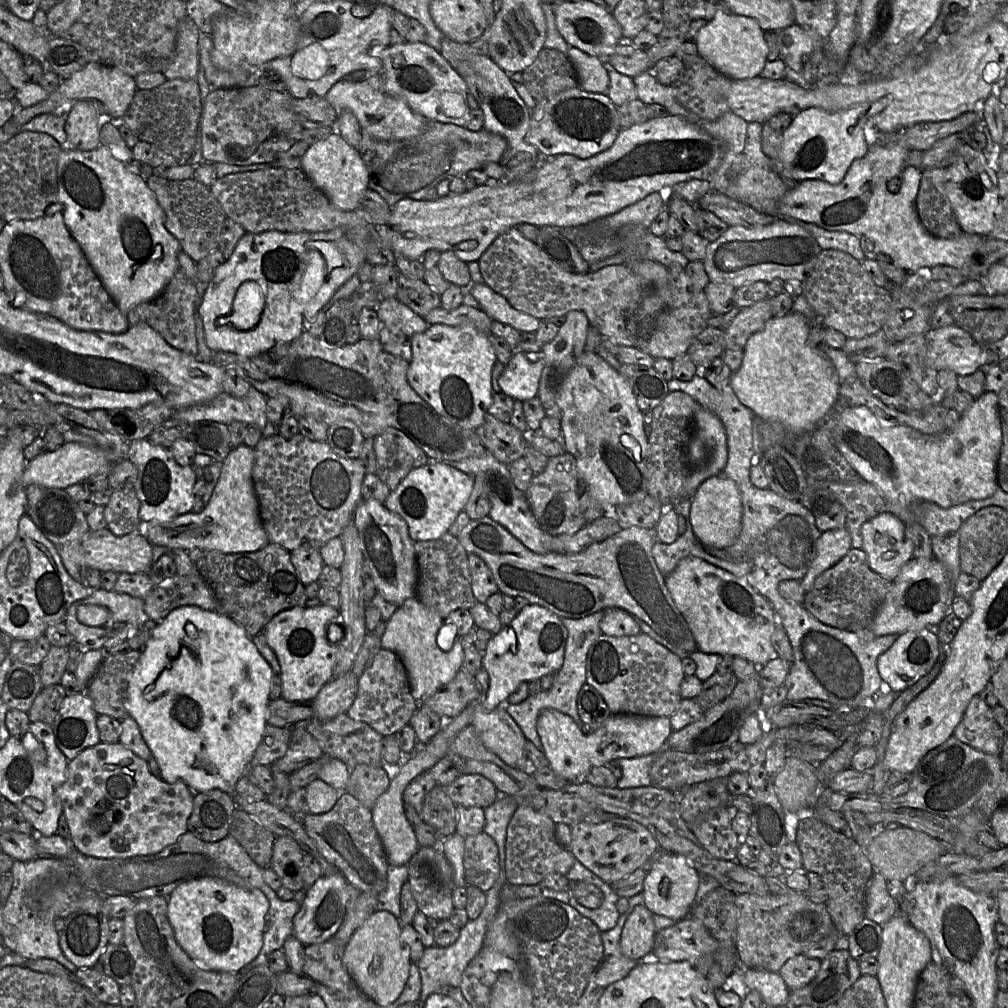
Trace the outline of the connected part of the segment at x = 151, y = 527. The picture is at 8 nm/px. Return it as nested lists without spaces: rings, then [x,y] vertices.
[[[245,444],[231,450],[221,463],[221,472],[207,506],[199,513],[188,512],[164,523],[146,523],[140,533],[152,545],[170,549],[217,550],[223,553],[254,552],[269,544],[259,516],[258,500],[254,491],[252,470],[254,448]]]

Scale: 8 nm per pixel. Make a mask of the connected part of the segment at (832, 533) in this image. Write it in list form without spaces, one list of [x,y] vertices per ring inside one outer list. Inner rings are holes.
[[[845,527],[825,531],[816,542],[816,552],[806,575],[799,581],[807,593],[815,579],[825,570],[840,561],[851,549],[851,536]]]

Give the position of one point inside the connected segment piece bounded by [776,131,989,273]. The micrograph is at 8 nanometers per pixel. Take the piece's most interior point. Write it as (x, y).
(861, 204)

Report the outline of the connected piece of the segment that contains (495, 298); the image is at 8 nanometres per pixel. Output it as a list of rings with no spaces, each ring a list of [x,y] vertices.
[[[486,283],[472,284],[471,293],[481,309],[492,319],[512,326],[519,332],[535,333],[542,320],[515,309],[505,297],[495,292]]]

